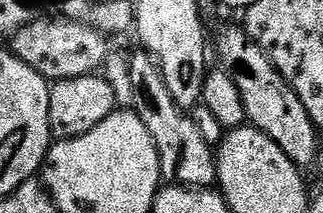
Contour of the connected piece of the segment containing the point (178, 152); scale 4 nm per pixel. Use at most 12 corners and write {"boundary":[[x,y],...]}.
{"boundary":[[152,55],[129,62],[132,109],[166,183],[217,180],[214,147],[171,100]]}

